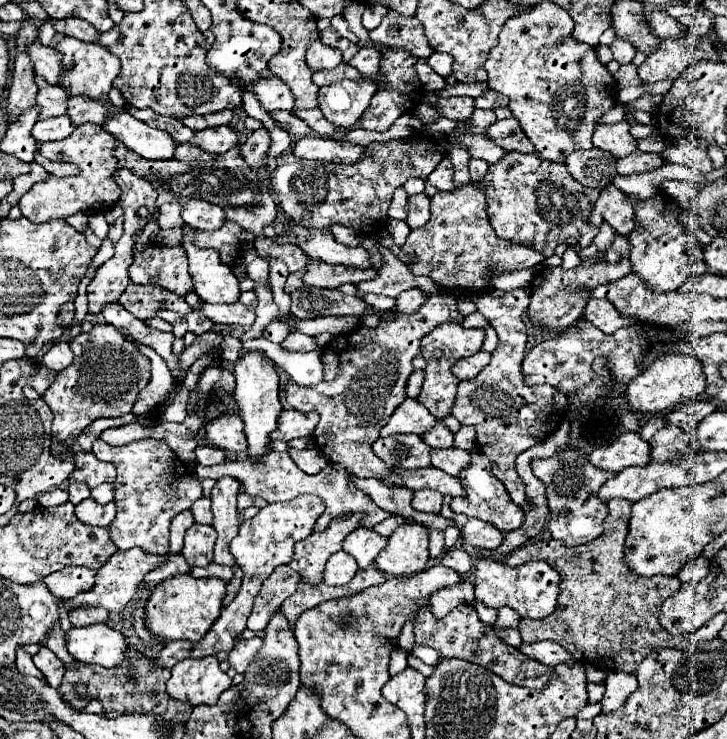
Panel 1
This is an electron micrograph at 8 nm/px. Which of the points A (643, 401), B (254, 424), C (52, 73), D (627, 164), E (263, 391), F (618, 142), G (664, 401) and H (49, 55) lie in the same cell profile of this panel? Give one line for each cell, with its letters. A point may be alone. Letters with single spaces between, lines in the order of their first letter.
A G
B E
C H
D
F

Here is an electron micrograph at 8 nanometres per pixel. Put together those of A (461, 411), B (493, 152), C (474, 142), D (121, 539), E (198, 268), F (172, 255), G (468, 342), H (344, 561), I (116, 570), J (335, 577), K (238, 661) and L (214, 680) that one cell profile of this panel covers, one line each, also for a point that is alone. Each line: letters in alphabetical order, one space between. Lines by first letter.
A
B C
D
E
F
G
H J
I
K
L

